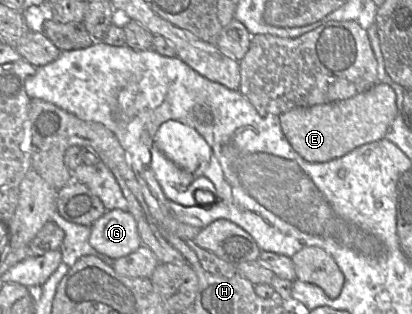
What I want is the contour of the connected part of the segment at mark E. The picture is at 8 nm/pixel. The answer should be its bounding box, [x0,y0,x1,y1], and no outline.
[279,83,396,163]

